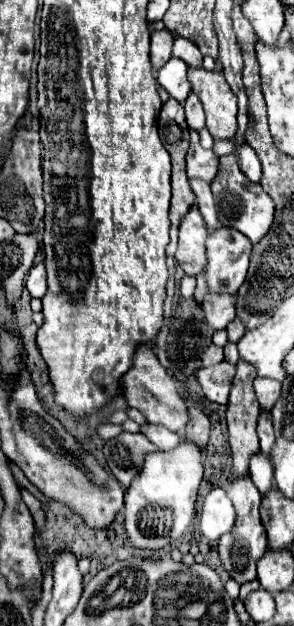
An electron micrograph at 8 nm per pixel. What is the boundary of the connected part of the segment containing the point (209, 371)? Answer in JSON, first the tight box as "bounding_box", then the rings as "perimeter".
{"bounding_box":[196,360,236,404],"perimeter":[[[222,360],[216,366],[200,368],[196,372],[196,378],[198,378],[198,382],[200,382],[202,390],[204,390],[204,396],[210,402],[226,404],[230,388],[232,388],[234,374],[236,374],[236,366],[230,364],[230,362],[226,362],[226,360]]]}

